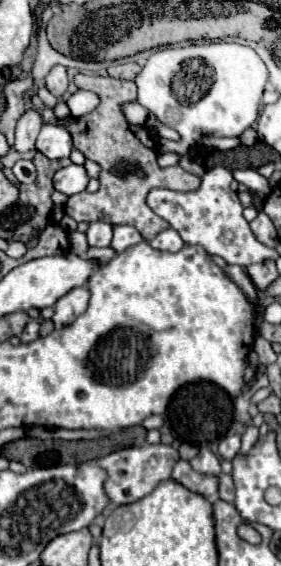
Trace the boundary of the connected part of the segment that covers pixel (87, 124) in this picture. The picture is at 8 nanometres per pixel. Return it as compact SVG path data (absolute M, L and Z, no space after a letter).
M77 74L75 84L83 90L93 90L99 94L101 104L97 110L83 118L73 118L69 116L65 120L67 130L73 136L73 144L79 152L85 154L85 158L95 160L101 166L101 188L99 192L79 192L67 198L65 202L65 214L75 218L77 222L107 222L107 224L129 224L139 230L145 242L151 242L161 230L167 230L169 224L153 214L153 210L147 206L147 194L153 188L167 188L167 190L177 190L177 192L193 192L199 188L199 178L193 174L187 174L181 166L169 166L169 168L159 168L157 164L157 148L155 142L143 134L139 138L129 122L125 120L121 112L121 104L127 100L137 98L137 88L135 82L131 80L117 80L109 76L87 76L87 74Z

